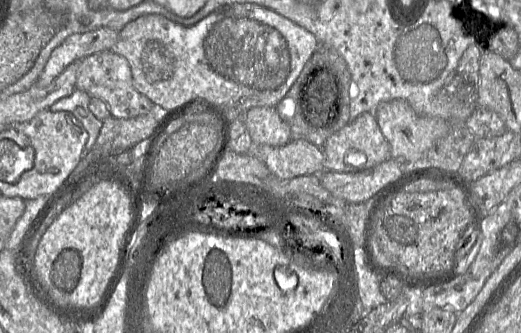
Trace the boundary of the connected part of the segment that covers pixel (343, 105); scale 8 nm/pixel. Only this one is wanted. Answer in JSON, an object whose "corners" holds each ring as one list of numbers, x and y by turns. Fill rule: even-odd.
{"corners":[[321,46,305,64,286,96,277,104,280,117,290,125,291,139,305,139,317,147,349,123,351,74,343,57]]}

